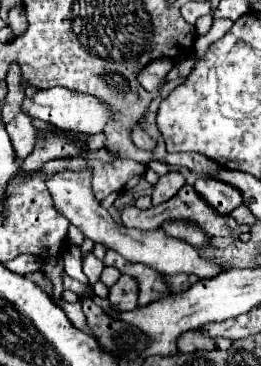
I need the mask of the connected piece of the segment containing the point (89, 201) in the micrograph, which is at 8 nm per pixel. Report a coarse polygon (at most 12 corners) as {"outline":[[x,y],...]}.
{"outline":[[92,170],[46,178],[56,210],[92,242],[170,276],[226,266],[162,230],[116,224],[92,194]]}

